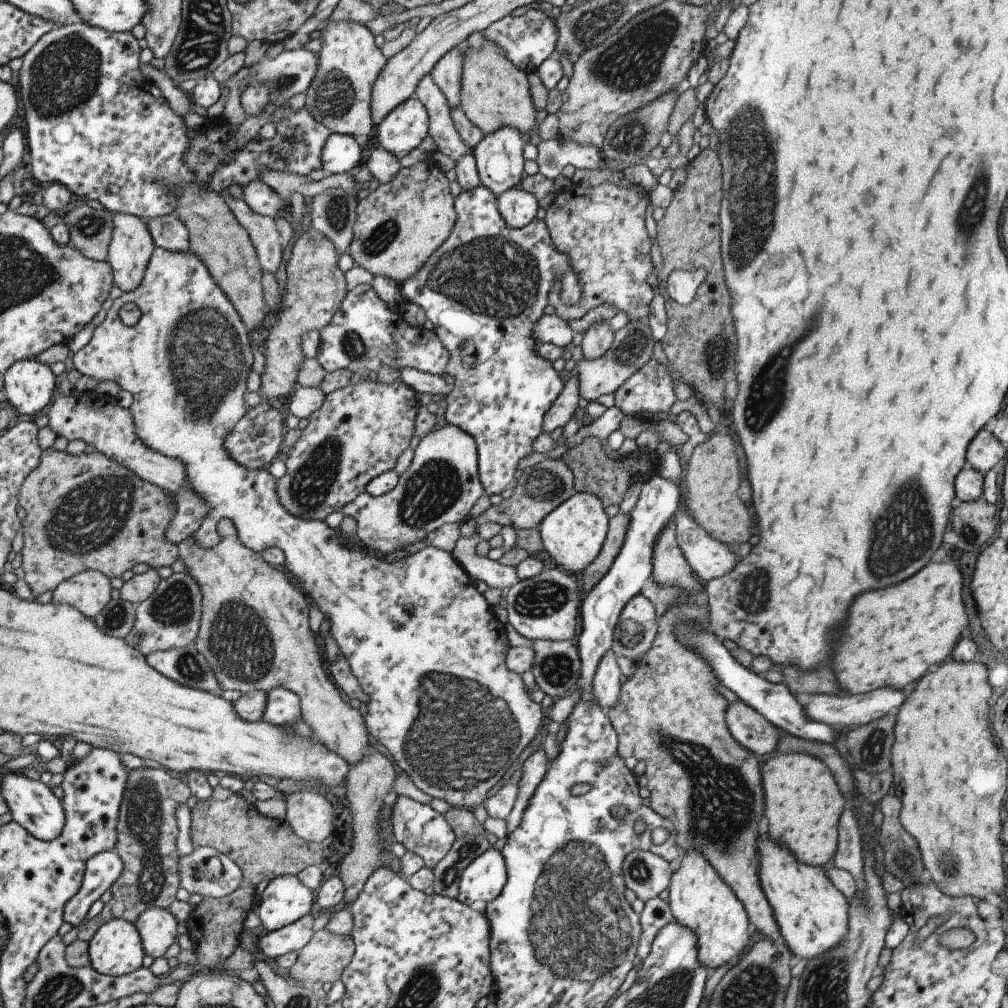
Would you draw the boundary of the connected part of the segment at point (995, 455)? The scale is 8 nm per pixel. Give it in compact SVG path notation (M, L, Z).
M981 430L967 448L967 462L984 474L1005 456L1005 449L1006 446L992 434L985 434L985 430Z

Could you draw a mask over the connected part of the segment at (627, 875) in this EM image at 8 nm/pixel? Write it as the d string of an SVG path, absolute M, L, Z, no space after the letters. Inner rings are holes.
M642 850L629 852L620 871L624 886L642 902L657 898L669 886L672 872L666 860Z

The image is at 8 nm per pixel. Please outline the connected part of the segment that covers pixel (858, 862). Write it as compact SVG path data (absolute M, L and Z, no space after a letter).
M848 803L839 816L837 832L835 856L830 860L829 865L847 870L855 880L855 896L865 898L865 880L863 880L863 872L861 872L863 870L863 857L860 829Z

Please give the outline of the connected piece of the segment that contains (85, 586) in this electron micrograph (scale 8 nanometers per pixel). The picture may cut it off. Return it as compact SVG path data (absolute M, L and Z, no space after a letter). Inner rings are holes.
M83 571L75 573L69 576L66 580L61 581L52 590L51 603L53 604L67 604L67 606L73 606L77 608L80 614L86 616L89 619L94 619L101 609L109 602L109 594L111 594L110 579L104 574L97 571Z

